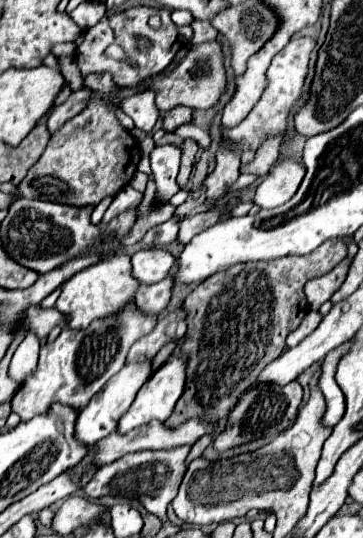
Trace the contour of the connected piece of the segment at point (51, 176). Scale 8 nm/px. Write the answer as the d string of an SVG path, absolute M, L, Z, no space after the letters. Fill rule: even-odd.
M111 73L85 75L83 83L97 91L93 103L51 135L41 159L19 185L21 197L73 207L97 207L105 197L115 197L133 179L139 163L139 143L115 117L115 109L121 107L123 99L119 87L111 79Z

